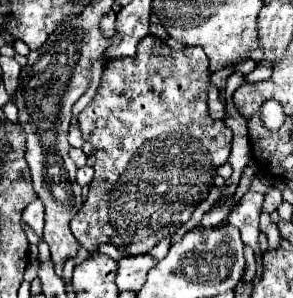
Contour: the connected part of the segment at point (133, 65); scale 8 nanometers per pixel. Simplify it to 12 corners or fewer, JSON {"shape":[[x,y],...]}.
{"shape":[[156,36],[78,116],[96,156],[70,222],[146,254],[190,220],[232,130],[206,54]]}

